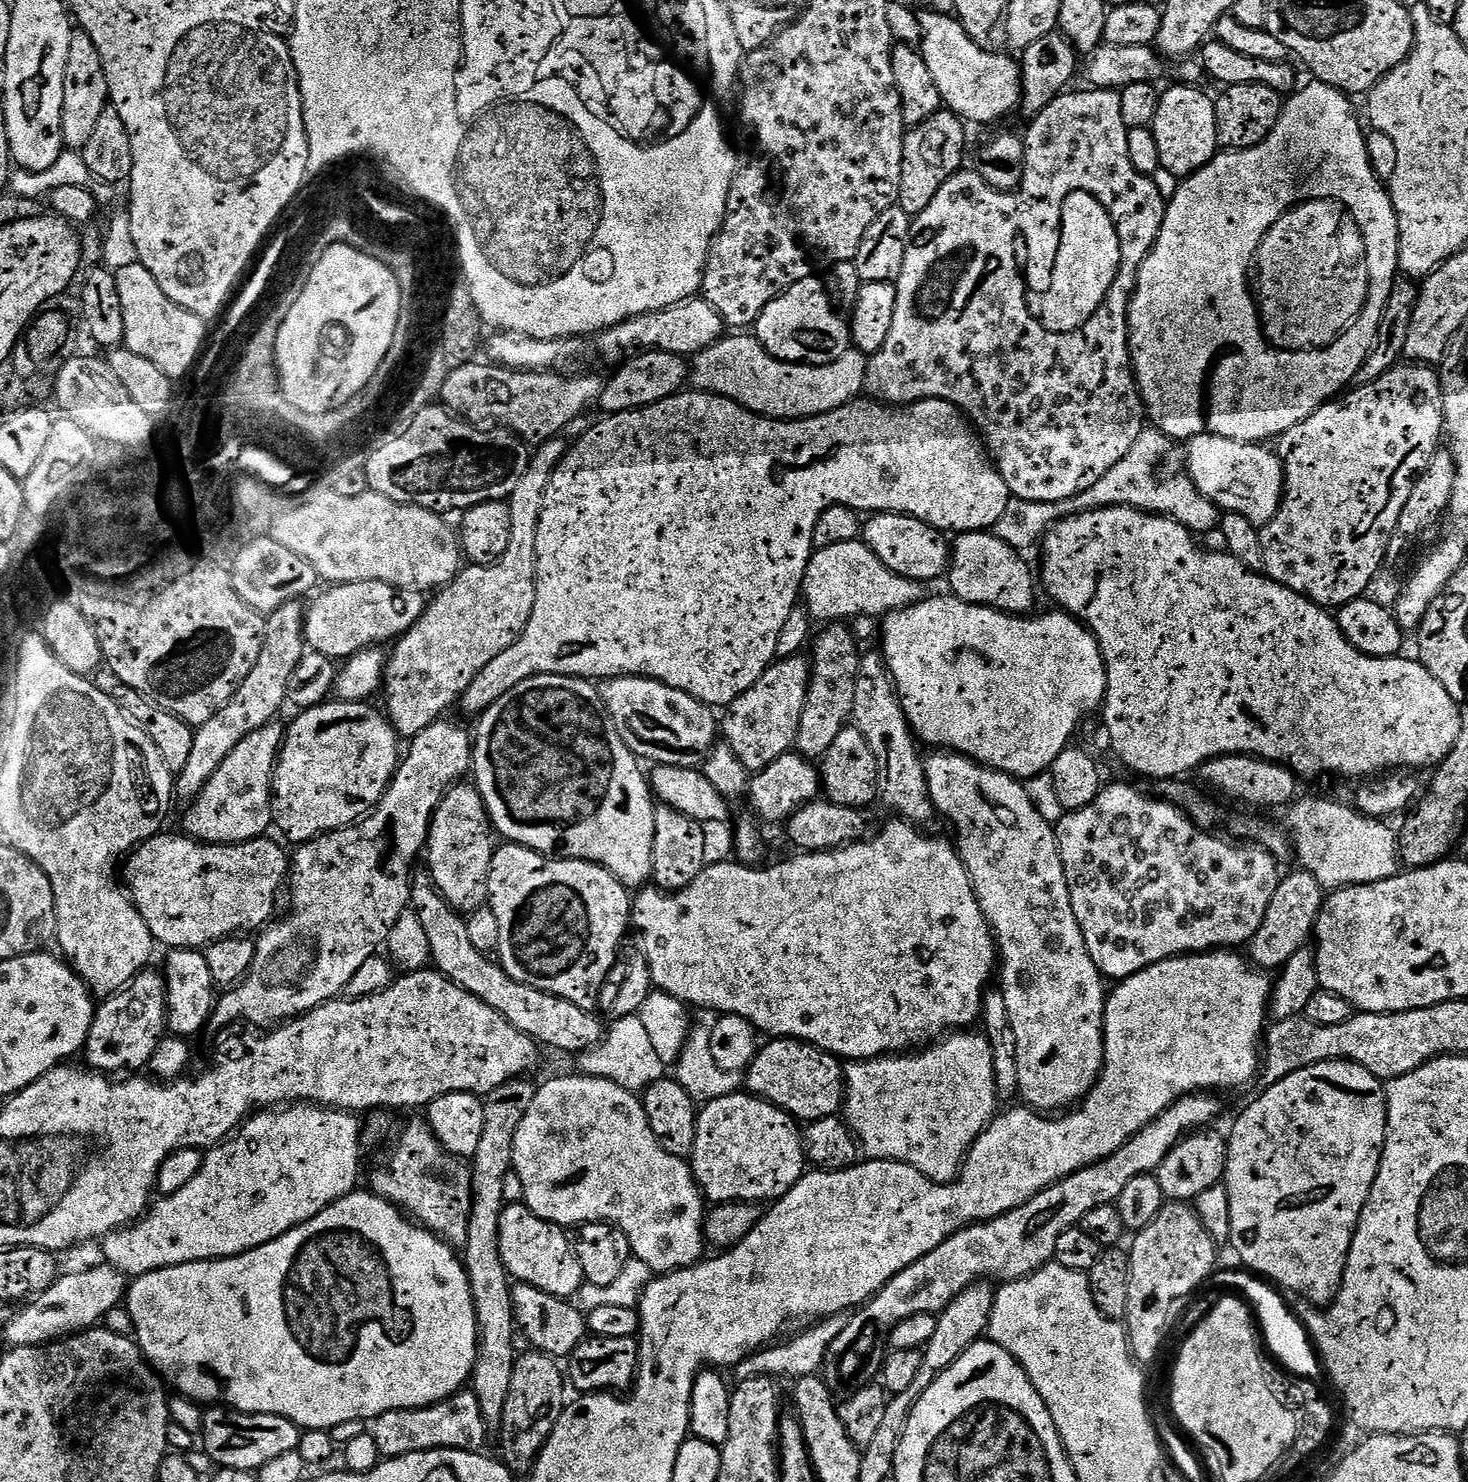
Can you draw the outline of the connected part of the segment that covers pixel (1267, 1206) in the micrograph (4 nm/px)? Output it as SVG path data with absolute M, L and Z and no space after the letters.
M1303 1068L1278 1082L1267 1085L1263 1090L1265 1092L1257 1100L1250 1101L1241 1110L1240 1117L1232 1124L1232 1133L1227 1133L1226 1136L1226 1159L1222 1183L1225 1191L1228 1192L1228 1240L1236 1251L1237 1258L1245 1264L1242 1265L1249 1273L1271 1282L1285 1293L1293 1292L1304 1300L1310 1299L1311 1296L1323 1298L1335 1278L1340 1252L1344 1249L1348 1232L1352 1229L1352 1223L1358 1214L1358 1206L1362 1206L1362 1198L1374 1174L1376 1158L1380 1151L1380 1135L1384 1129L1382 1092L1362 1074L1349 1068Z

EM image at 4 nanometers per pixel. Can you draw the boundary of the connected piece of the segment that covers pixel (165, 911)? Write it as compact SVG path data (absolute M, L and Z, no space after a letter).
M157 834L144 841L142 844L137 844L134 851L127 857L128 860L128 888L126 887L127 895L135 905L137 911L140 912L141 918L146 922L146 926L150 930L153 941L157 945L165 944L165 949L173 948L195 948L207 945L209 942L219 942L225 938L231 937L232 932L240 932L243 928L256 928L260 930L269 923L274 904L276 902L276 891L280 888L282 876L286 874L286 852L279 848L274 841L269 838L257 838L248 840L245 844L202 844L187 838L185 835L180 836L164 836L165 834Z

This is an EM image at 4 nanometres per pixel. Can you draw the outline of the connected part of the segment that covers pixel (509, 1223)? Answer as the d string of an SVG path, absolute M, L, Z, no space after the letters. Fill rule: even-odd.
M509 1203L500 1216L500 1258L513 1281L534 1286L551 1296L572 1298L585 1283L573 1241L563 1227L538 1218L523 1203Z

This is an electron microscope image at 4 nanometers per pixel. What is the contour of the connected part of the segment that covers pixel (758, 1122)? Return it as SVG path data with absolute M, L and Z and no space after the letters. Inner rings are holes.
M744 1090L707 1101L696 1118L696 1133L690 1153L692 1175L700 1185L701 1193L712 1202L763 1202L785 1196L806 1172L804 1138L801 1129L796 1127L797 1121L787 1112Z

